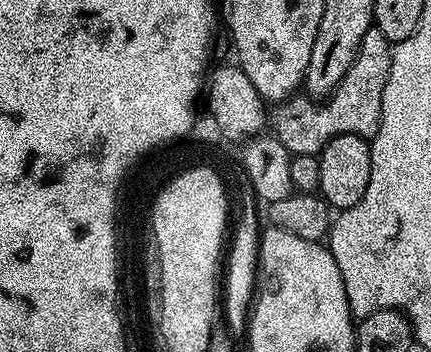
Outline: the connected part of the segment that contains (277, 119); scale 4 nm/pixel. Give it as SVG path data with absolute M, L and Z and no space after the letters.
M376 27L369 29L357 52L355 63L351 63L345 78L324 103L318 103L308 95L294 95L289 100L280 102L274 108L277 109L274 113L272 110L272 136L277 137L289 153L298 157L320 154L327 143L339 135L359 135L372 139L381 126L383 87L387 87L392 58L391 42L385 38L383 31Z

